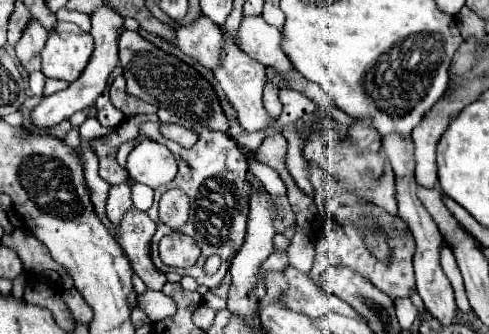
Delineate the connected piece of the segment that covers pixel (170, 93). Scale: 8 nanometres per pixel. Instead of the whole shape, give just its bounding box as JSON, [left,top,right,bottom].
[119,31,229,133]

